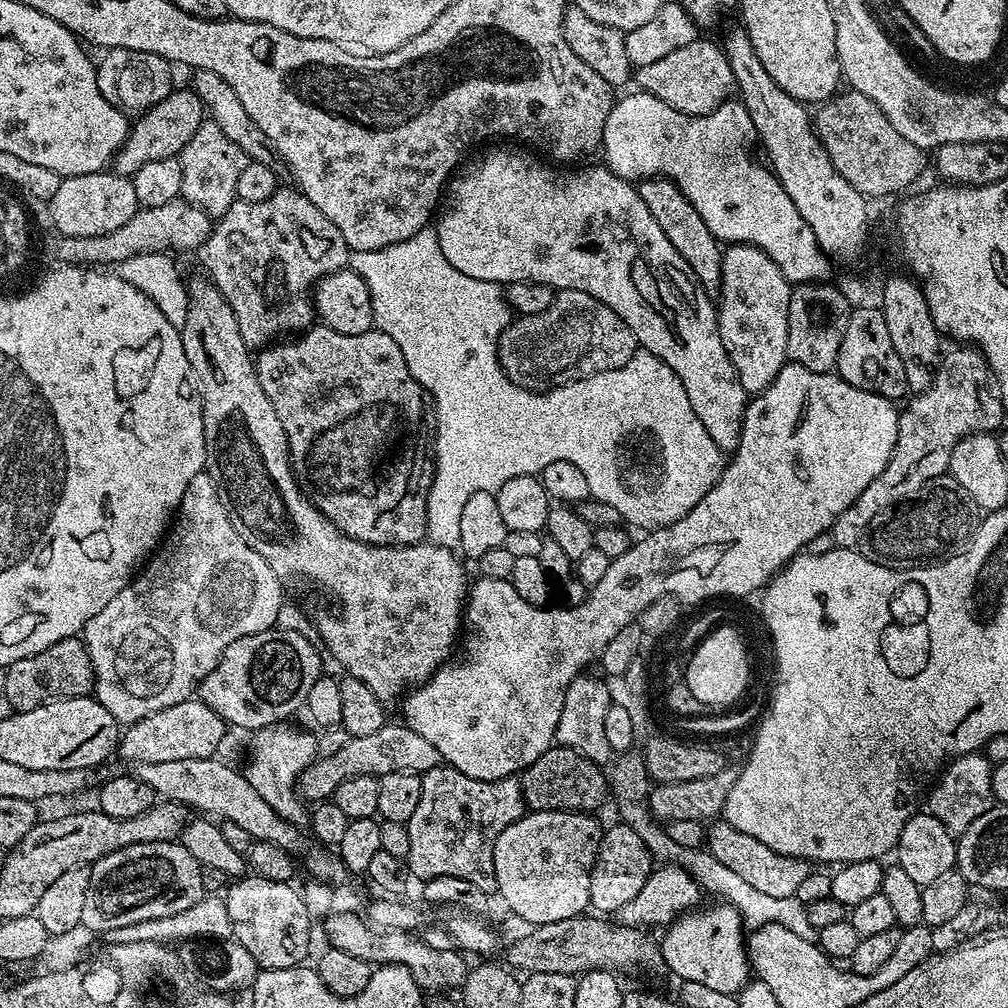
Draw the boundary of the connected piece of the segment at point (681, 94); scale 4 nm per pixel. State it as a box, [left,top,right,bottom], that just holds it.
[634,38,736,116]

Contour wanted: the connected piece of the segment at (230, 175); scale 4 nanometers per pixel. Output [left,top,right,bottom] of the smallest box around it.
[178,118,248,218]

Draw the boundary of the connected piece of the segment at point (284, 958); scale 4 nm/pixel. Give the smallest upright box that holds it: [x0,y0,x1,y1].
[226,874,314,969]

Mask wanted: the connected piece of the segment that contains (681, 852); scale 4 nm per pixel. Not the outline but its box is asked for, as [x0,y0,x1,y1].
[610,751,818,941]

